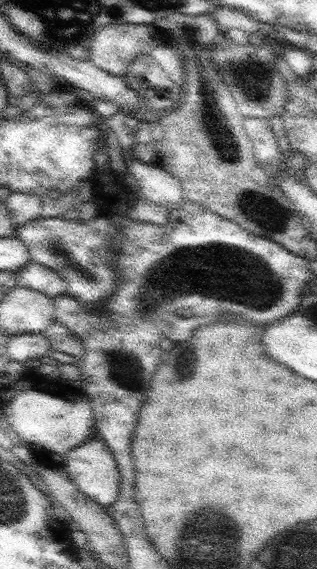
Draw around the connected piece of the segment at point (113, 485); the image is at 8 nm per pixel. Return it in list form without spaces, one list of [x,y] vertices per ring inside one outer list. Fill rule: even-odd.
[[[92,434],[86,442],[78,444],[76,448],[68,452],[67,461],[64,464],[66,473],[76,482],[76,485],[100,505],[114,505],[120,493],[120,468],[112,454],[108,444],[100,434]]]

